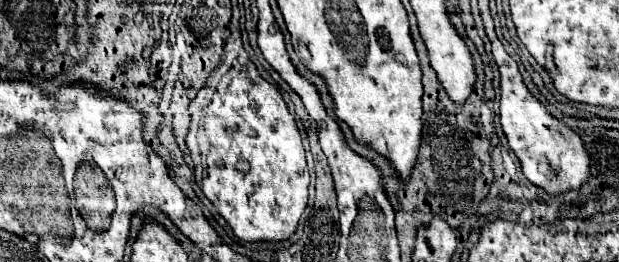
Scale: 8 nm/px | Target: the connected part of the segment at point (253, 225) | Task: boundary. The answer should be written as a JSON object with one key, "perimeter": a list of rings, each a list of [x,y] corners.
{"perimeter":[[[237,22],[231,26],[231,36],[223,48],[221,64],[207,78],[207,86],[189,104],[191,126],[185,136],[193,160],[195,182],[201,192],[211,200],[217,212],[231,226],[233,234],[243,242],[285,242],[295,230],[297,222],[307,206],[309,168],[305,162],[305,150],[295,118],[289,114],[279,90],[261,78],[257,68],[249,60],[241,44]]]}

